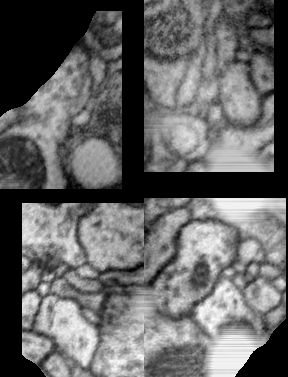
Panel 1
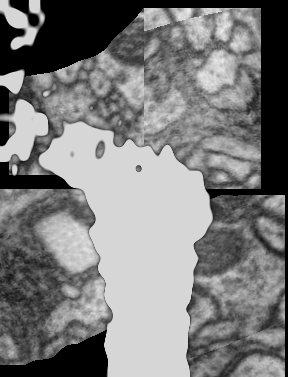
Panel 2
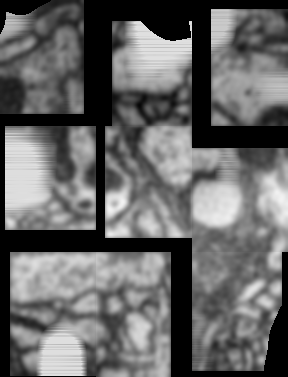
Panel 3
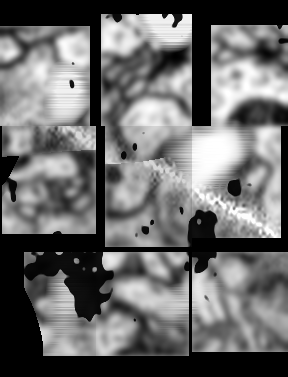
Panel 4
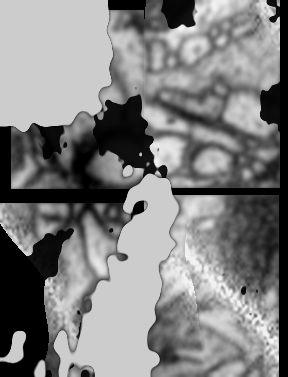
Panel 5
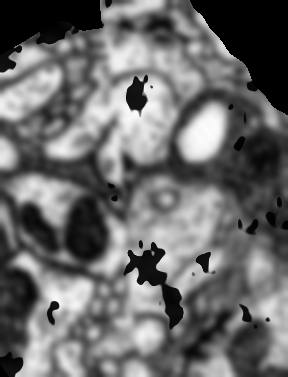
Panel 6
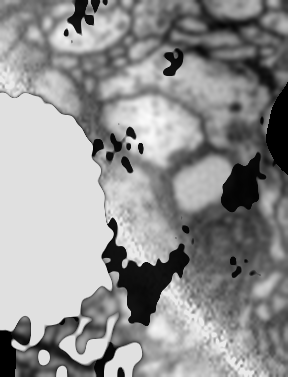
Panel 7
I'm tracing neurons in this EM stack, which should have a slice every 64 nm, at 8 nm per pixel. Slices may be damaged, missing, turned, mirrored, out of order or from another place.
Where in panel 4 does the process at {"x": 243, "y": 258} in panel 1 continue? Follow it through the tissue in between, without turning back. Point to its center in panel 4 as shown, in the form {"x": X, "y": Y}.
{"x": 80, "y": 204}

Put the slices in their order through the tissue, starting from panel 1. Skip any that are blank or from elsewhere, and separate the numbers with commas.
1, 4, 2, 3, 7, 5, 6

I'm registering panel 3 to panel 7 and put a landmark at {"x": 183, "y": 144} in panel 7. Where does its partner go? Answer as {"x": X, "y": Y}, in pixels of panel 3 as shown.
{"x": 202, "y": 165}

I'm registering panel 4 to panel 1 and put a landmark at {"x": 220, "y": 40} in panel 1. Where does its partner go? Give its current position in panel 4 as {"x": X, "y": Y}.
{"x": 225, "y": 322}

